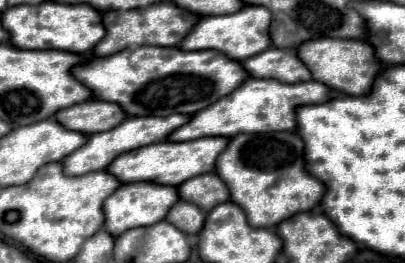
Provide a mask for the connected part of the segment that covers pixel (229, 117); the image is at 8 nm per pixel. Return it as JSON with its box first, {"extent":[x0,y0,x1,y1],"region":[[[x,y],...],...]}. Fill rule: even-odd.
{"extent":[170,77,330,141],"region":[[[250,77],[228,97],[222,97],[220,101],[192,115],[190,123],[182,125],[170,135],[170,141],[192,141],[208,135],[236,137],[236,133],[270,133],[276,129],[296,131],[296,109],[300,105],[312,105],[312,103],[324,103],[324,101],[330,101],[330,89],[318,81],[286,85],[276,79]]]}

